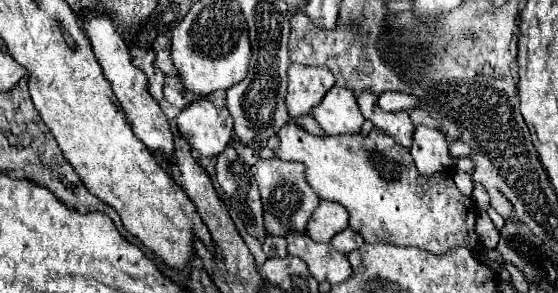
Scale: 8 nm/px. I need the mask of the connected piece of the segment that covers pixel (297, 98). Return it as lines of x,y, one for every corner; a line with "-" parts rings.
292,63
288,67
288,115
292,119
308,115
332,85
334,75
326,67
300,67
298,63

